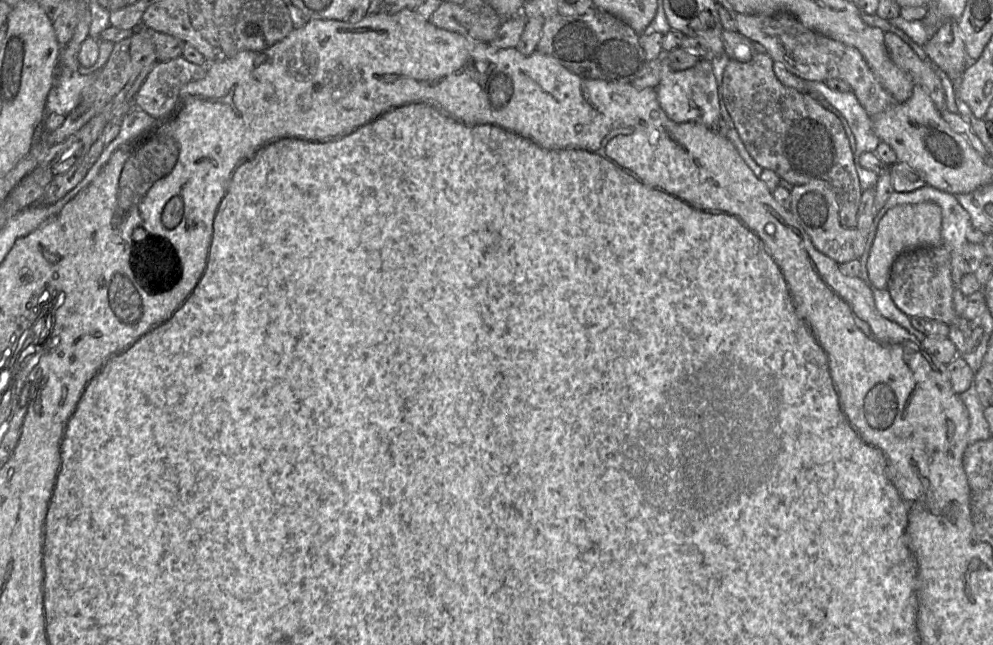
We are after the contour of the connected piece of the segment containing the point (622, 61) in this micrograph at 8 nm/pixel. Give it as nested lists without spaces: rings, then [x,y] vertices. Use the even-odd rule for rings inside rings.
[[[595,7],[577,16],[557,13],[545,19],[537,51],[555,58],[571,72],[587,79],[630,83],[645,63],[640,35],[612,14]]]

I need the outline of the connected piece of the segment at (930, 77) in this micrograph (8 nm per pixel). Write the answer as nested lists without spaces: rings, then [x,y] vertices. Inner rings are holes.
[[[892,32],[884,33],[885,46],[891,60],[912,81],[921,86],[939,111],[946,110],[945,92],[939,77],[941,71],[922,47],[909,39],[909,44]]]

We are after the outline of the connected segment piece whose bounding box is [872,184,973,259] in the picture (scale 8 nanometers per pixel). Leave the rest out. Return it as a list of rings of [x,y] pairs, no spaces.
[[[928,184],[913,191],[893,191],[882,209],[876,213],[872,225],[878,227],[885,213],[896,205],[922,202],[934,202],[940,206],[942,213],[942,244],[948,249],[951,257],[956,257],[956,253],[960,253],[962,259],[963,247],[968,242],[967,231],[973,227],[970,215],[961,206],[955,195]]]

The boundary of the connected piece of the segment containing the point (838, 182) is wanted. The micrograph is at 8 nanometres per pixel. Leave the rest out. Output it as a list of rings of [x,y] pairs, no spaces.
[[[756,53],[748,62],[729,60],[722,79],[723,101],[746,150],[763,169],[774,171],[791,185],[823,182],[835,195],[843,226],[857,225],[862,189],[854,155],[845,129],[837,115],[825,109],[809,93],[785,86],[775,76],[774,61],[766,53]]]

